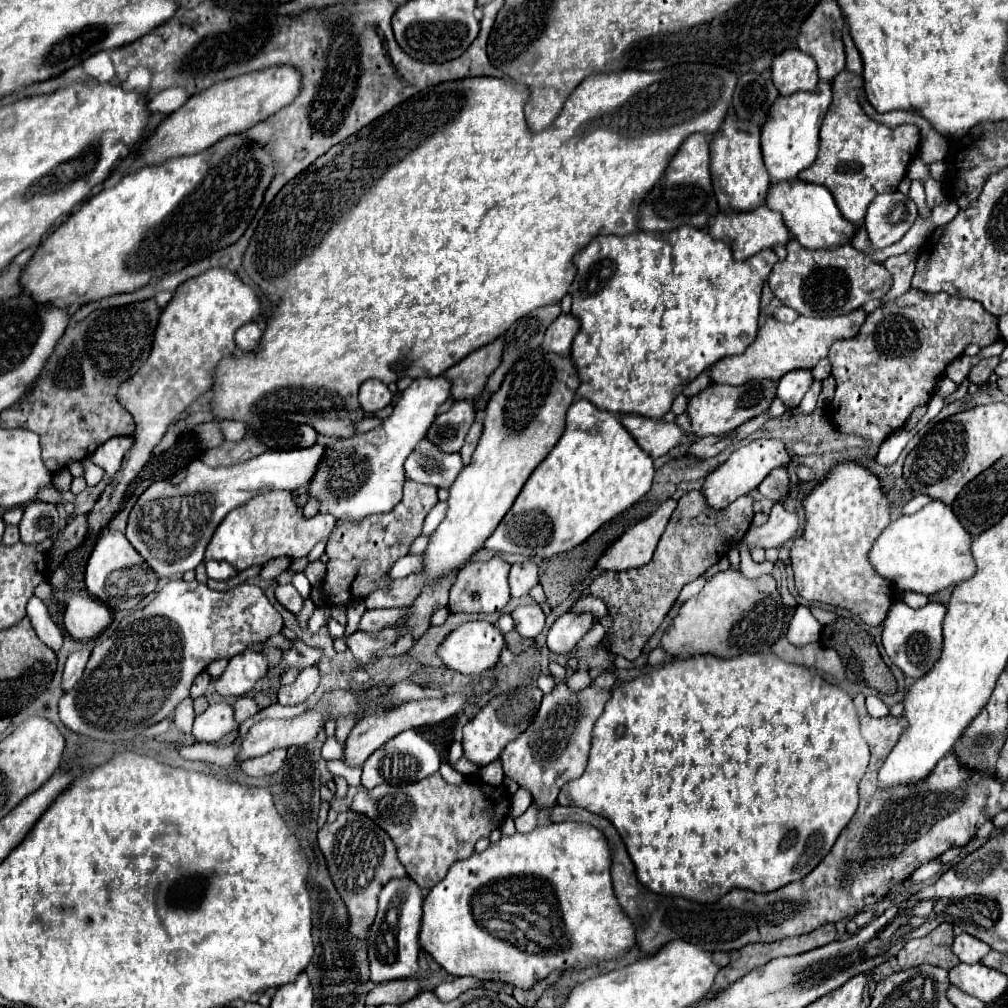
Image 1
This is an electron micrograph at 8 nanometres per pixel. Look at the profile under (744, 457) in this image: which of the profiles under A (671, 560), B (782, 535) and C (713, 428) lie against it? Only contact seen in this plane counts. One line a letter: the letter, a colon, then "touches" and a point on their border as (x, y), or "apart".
A: touches (720, 508)
B: apart
C: apart

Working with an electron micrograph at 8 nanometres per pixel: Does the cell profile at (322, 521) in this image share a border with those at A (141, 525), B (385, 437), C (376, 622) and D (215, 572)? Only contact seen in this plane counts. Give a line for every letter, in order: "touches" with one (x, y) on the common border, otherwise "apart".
A: touches (236, 508)
B: touches (329, 514)
C: apart
D: touches (225, 562)

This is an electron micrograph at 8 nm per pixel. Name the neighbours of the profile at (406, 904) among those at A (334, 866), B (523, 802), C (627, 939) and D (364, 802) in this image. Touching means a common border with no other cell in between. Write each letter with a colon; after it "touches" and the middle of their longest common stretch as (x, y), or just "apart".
A: touches (377, 902)
B: apart
C: touches (420, 923)
D: touches (415, 882)

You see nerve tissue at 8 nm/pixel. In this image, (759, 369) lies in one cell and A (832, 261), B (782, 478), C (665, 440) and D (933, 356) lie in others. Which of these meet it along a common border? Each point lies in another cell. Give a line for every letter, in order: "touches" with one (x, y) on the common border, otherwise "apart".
A: touches (830, 316)
B: apart
C: apart
D: touches (847, 338)

